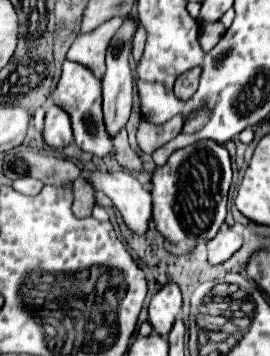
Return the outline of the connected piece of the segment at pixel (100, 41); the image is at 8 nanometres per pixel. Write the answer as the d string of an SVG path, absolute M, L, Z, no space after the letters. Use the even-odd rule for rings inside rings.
M121 17L111 18L97 30L77 36L67 52L67 60L83 64L101 80L105 74L105 52L107 52L109 40L113 38L122 23Z

